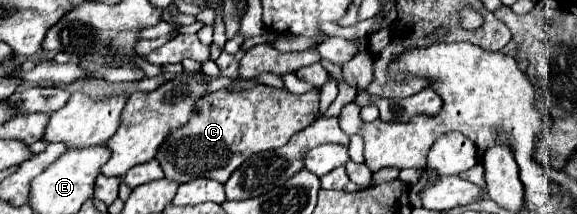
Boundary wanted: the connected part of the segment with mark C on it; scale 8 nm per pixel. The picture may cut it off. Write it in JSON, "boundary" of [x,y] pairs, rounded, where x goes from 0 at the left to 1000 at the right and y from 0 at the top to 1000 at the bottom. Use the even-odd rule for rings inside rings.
{"boundary":[[[444,393],[430,421],[385,411],[374,430],[364,430],[347,486],[347,533],[336,542],[336,561],[329,561],[326,589],[302,617],[302,636],[295,636],[295,654],[288,654],[288,673],[281,673],[281,692],[274,710],[274,757],[277,757],[288,832],[308,841],[308,860],[329,850],[329,841],[350,832],[350,822],[378,841],[378,850],[392,850],[402,822],[402,804],[419,757],[426,757],[437,720],[478,701],[478,692],[492,682],[506,645],[506,626],[527,607],[551,551],[555,551],[555,421],[551,411],[544,411],[530,439],[506,439],[496,411],[475,411],[475,402],[461,402],[461,393]]]}

